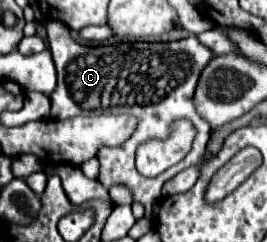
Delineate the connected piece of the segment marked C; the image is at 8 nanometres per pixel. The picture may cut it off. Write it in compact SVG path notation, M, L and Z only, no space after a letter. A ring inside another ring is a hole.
M46 21L48 45L58 71L58 85L50 95L52 101L52 119L72 119L72 117L92 117L92 115L132 115L138 119L136 133L124 145L118 147L102 147L98 151L100 161L100 177L98 181L110 189L112 183L124 183L132 189L134 201L140 201L146 207L146 217L154 219L158 215L158 199L162 185L172 179L182 169L196 165L206 149L210 139L210 125L204 121L194 107L194 91L200 73L216 57L214 51L204 47L198 37L190 35L180 41L170 43L116 43L116 45L80 45L72 39L68 25L62 21ZM186 117L196 127L196 139L192 151L186 155L186 165L176 165L160 173L158 177L142 177L134 165L134 151L142 141L152 137L166 137L166 131L174 119Z

